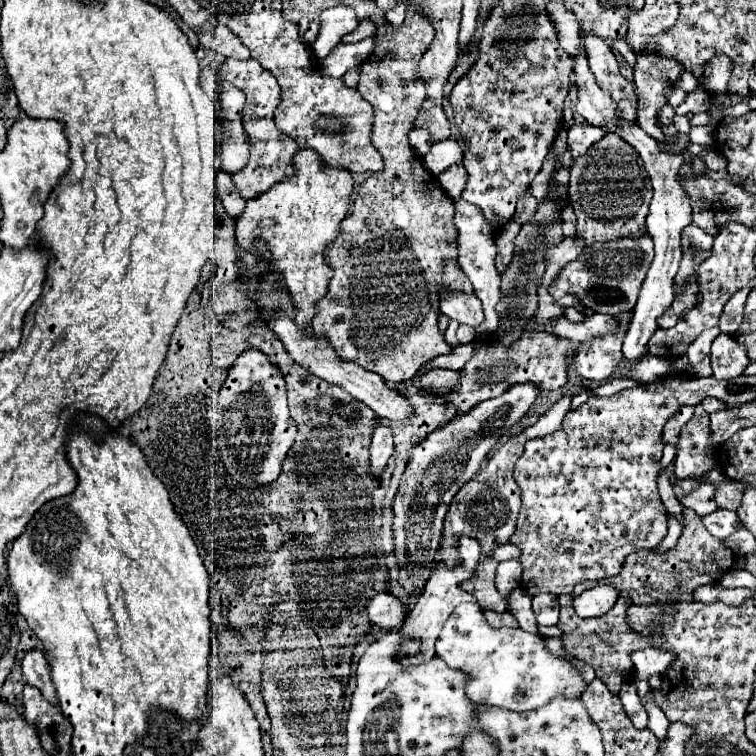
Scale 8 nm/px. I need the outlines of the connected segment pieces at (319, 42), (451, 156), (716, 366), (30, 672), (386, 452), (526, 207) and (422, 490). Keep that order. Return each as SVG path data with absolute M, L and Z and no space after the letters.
M332 7L322 11L320 17L322 17L320 35L312 43L312 49L318 59L324 59L334 49L342 35L352 33L358 27L358 15L354 15L350 7Z
M454 137L440 139L432 145L432 149L422 157L422 163L426 163L426 169L434 175L440 175L454 163L462 163L462 149L456 143Z
M718 335L712 343L712 369L714 377L718 381L722 379L734 379L744 373L744 369L750 365L750 359L746 355L746 347L738 345L730 335Z
M42 651L26 653L22 661L22 673L24 673L24 681L36 687L46 701L50 701L52 705L58 705L58 697L54 691L52 675L50 675L50 665Z
M378 425L372 435L372 445L370 445L370 473L378 477L382 469L388 465L390 455L394 453L394 443L392 443L392 431L384 425Z
M526 191L526 195L522 195L522 199L518 199L518 205L516 205L516 213L514 213L514 221L520 223L520 225L526 225L530 223L530 219L534 217L538 209L538 203L536 199L532 197L530 191Z
M532 383L510 387L504 395L482 401L468 415L456 415L450 423L430 433L426 441L408 453L408 465L392 501L394 555L400 567L398 583L408 595L422 593L432 565L436 563L444 515L458 489L478 473L480 463L488 453L482 449L488 449L490 445L486 439L508 433L510 427L514 427L528 413L536 395L538 389Z

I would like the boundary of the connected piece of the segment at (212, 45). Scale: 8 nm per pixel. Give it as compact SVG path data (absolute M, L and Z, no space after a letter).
M220 23L216 25L216 29L210 27L202 33L198 33L196 37L204 47L208 47L224 57L234 57L234 59L248 59L250 57L250 51L240 43L240 39L236 35L232 35L232 31Z

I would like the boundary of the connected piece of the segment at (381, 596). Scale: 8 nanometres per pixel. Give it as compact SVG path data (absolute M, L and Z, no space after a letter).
M378 593L366 603L368 619L380 629L400 629L406 619L404 609L406 605L390 593Z

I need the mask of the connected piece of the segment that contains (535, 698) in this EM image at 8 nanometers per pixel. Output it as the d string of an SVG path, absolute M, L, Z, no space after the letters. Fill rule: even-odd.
M462 603L454 609L438 637L436 655L440 655L448 667L462 669L468 675L466 697L474 705L498 705L524 713L550 703L558 693L578 697L584 691L584 681L578 671L566 661L552 657L540 635L526 633L520 627L492 629L478 603Z

